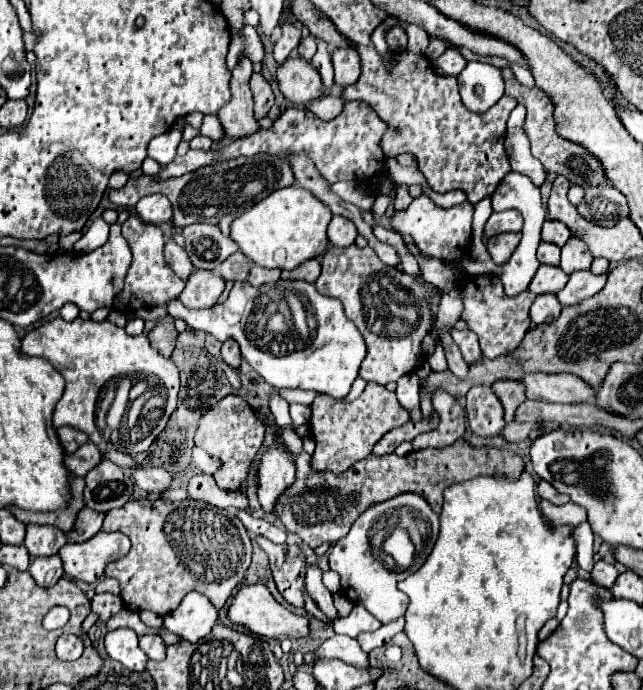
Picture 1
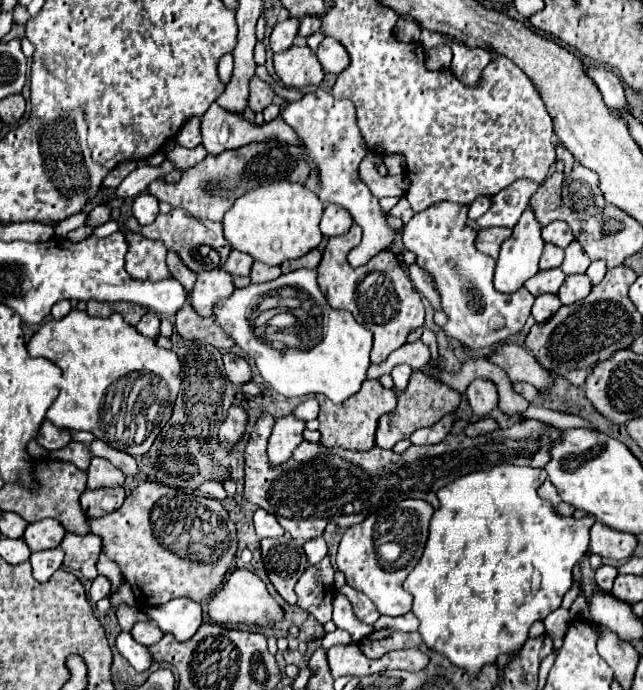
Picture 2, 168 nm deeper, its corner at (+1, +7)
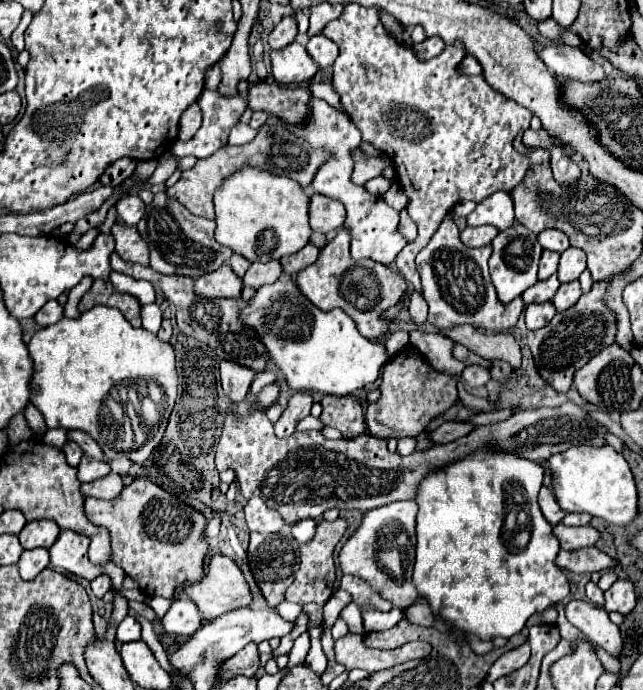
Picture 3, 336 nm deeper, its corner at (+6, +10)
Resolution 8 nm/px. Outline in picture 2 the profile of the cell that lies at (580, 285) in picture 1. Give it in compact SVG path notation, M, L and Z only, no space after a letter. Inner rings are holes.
M573 274L573 276L565 278L557 296L563 306L569 306L573 302L583 300L589 292L591 292L591 282L589 282L587 274Z

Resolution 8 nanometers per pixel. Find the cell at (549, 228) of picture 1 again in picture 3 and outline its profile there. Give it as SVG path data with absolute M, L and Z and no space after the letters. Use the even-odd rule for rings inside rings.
M544 229L542 233L538 233L538 241L540 241L540 245L542 245L544 249L560 251L560 253L570 247L566 233L562 233L560 229Z

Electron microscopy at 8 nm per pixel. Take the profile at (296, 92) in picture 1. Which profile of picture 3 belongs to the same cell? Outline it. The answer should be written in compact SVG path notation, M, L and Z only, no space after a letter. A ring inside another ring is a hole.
M296 41L284 49L272 51L270 59L272 59L272 75L280 85L294 85L308 81L316 75L318 69L312 57L306 53L306 49Z

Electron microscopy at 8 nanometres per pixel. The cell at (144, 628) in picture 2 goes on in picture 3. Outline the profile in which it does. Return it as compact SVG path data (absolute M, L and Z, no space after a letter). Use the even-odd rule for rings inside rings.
M128 615L120 625L118 625L118 633L116 633L116 639L126 643L126 641L138 641L142 637L142 625L132 617Z

